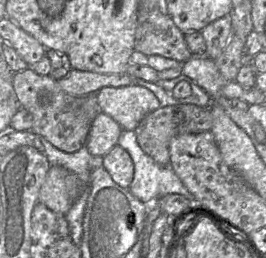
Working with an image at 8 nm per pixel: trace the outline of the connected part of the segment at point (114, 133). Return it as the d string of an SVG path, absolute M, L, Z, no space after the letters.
M101 112L92 121L85 146L91 155L103 157L118 144L122 131L112 117Z

